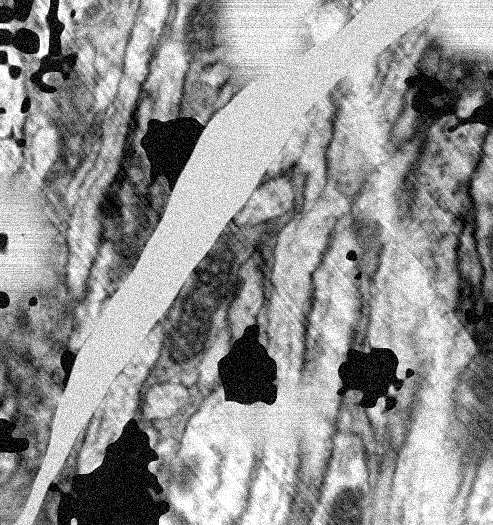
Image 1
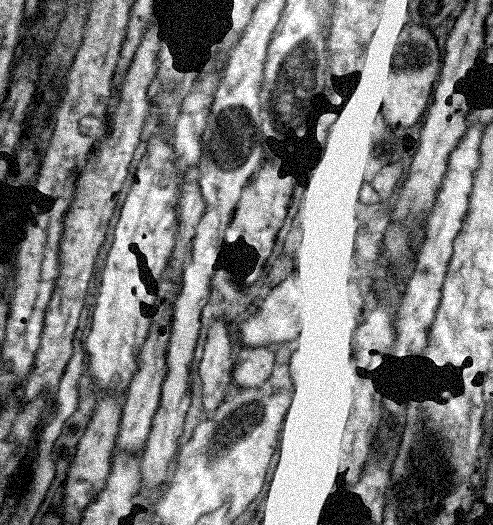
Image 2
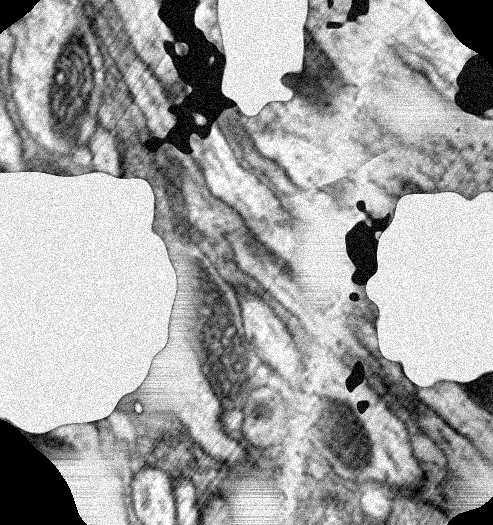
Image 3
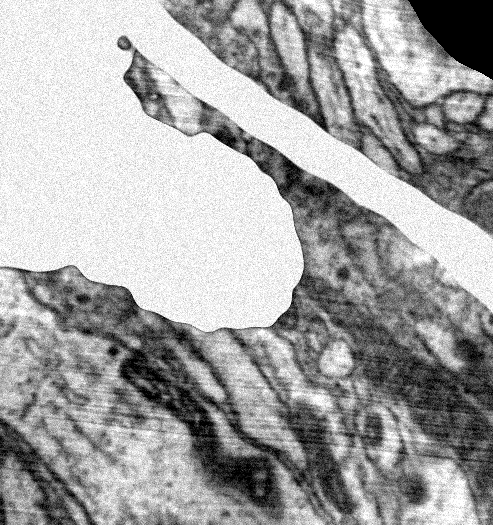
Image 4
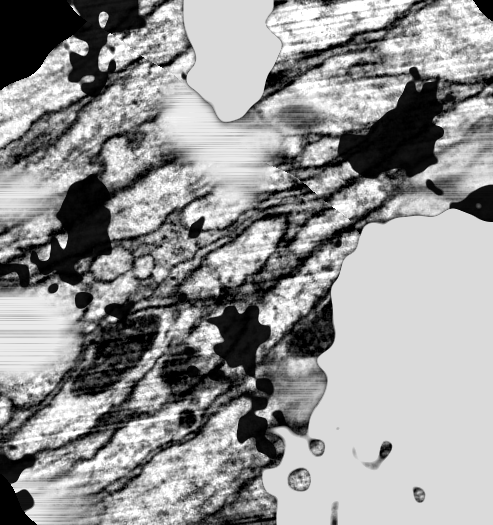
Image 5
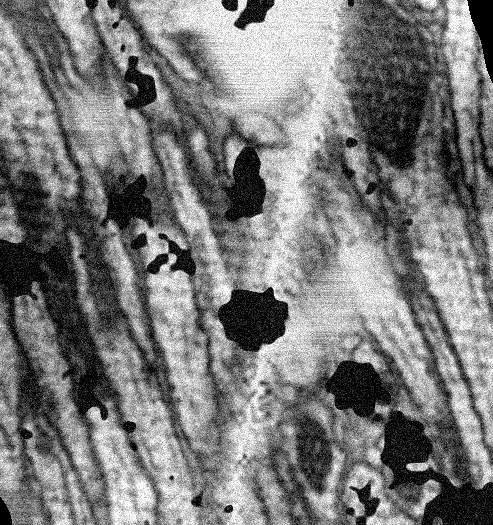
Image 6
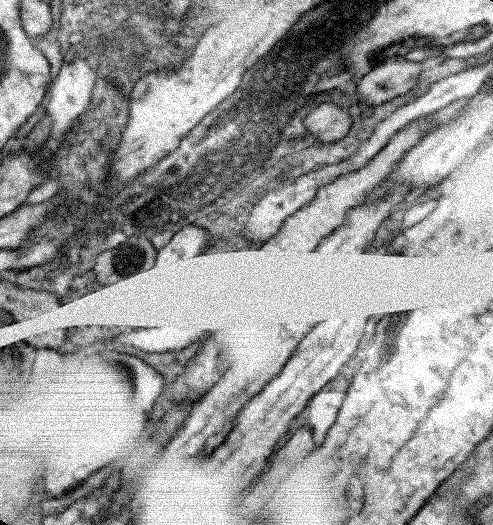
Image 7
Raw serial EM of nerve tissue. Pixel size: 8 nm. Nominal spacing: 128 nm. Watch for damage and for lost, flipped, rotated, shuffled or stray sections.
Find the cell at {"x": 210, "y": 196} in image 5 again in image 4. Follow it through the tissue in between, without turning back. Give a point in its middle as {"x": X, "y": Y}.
{"x": 335, "y": 359}

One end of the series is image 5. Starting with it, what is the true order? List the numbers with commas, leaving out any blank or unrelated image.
5, 2, 6, 1, 3, 7, 4

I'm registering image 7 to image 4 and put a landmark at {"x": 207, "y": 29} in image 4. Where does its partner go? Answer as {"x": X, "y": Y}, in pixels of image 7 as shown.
{"x": 60, "y": 336}

